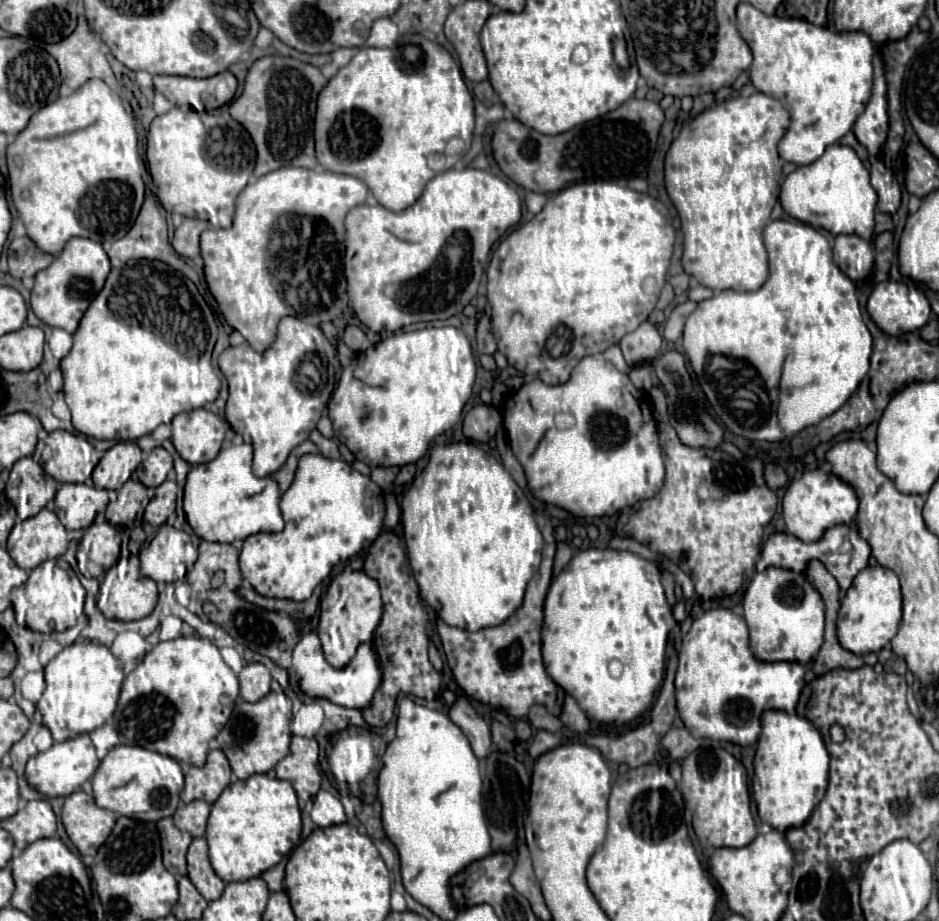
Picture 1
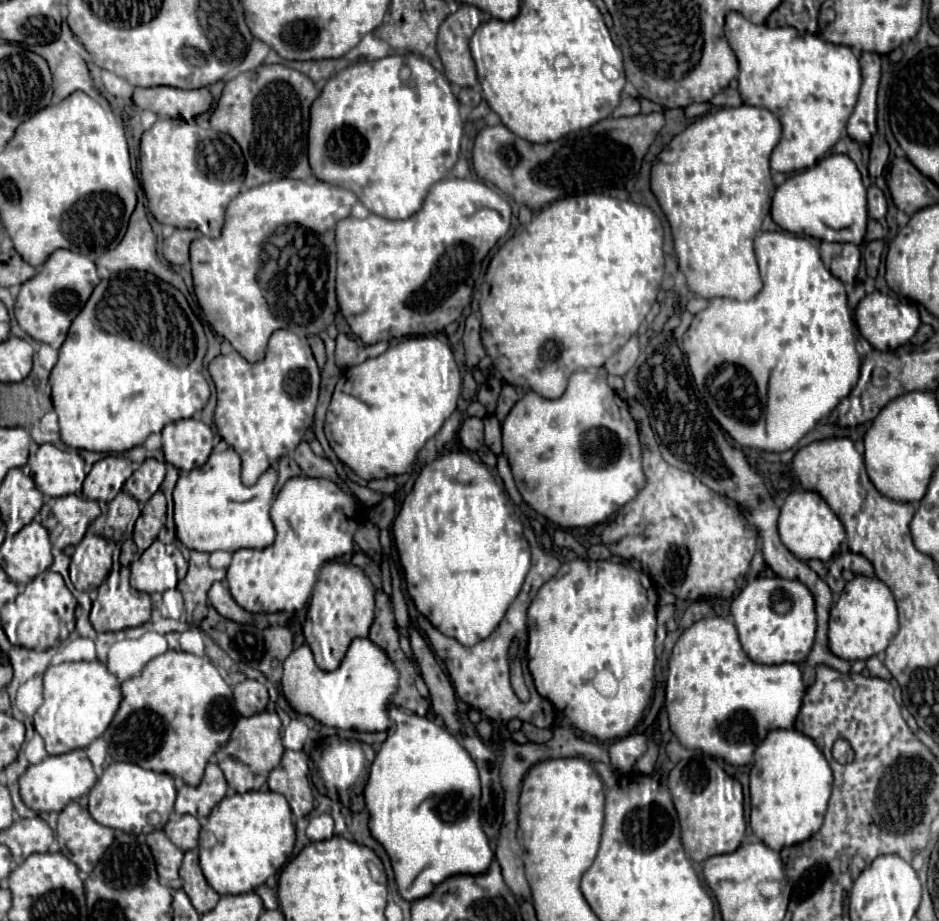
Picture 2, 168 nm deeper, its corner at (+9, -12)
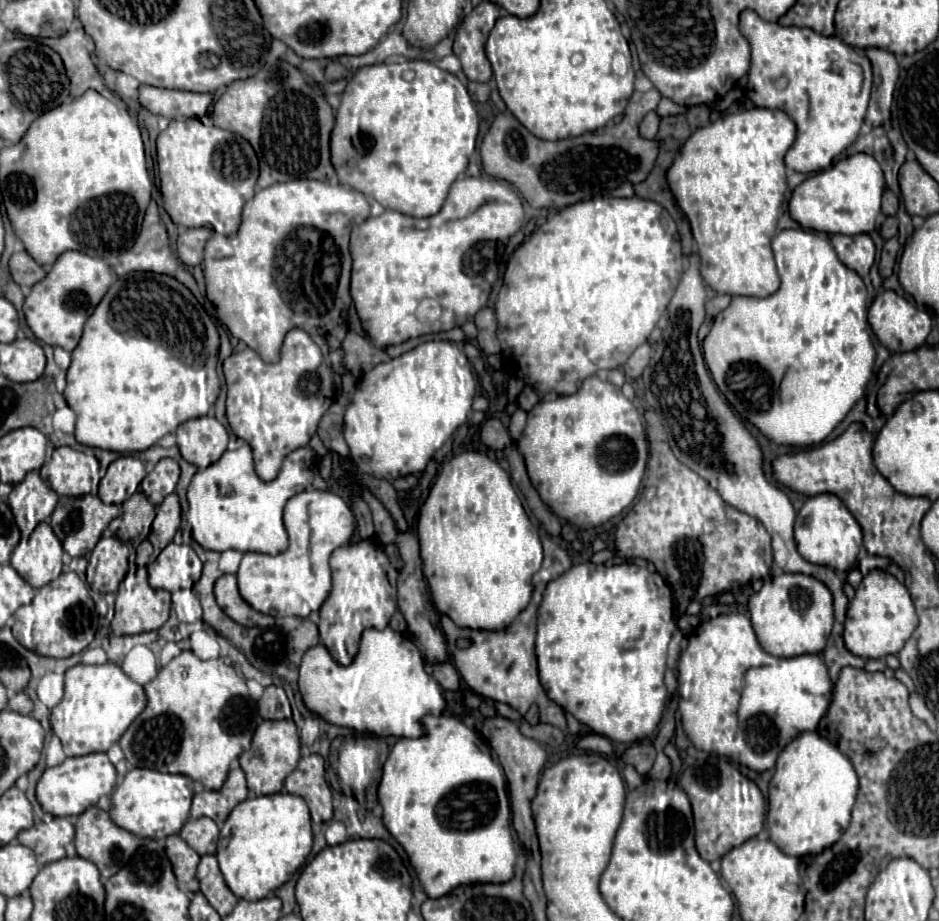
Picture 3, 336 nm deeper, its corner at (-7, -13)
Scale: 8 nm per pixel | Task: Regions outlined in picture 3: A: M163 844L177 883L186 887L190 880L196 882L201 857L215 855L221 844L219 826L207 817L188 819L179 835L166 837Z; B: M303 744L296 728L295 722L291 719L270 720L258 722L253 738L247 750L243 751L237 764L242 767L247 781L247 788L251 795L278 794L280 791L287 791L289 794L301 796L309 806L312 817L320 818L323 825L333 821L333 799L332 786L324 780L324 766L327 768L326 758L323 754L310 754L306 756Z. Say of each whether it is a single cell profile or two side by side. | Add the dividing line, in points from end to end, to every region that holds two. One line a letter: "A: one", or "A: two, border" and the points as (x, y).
A: two, border (178, 835), (190, 846), (200, 857)
B: two, border (302, 752), (295, 767), (285, 777), (282, 787), (284, 789)

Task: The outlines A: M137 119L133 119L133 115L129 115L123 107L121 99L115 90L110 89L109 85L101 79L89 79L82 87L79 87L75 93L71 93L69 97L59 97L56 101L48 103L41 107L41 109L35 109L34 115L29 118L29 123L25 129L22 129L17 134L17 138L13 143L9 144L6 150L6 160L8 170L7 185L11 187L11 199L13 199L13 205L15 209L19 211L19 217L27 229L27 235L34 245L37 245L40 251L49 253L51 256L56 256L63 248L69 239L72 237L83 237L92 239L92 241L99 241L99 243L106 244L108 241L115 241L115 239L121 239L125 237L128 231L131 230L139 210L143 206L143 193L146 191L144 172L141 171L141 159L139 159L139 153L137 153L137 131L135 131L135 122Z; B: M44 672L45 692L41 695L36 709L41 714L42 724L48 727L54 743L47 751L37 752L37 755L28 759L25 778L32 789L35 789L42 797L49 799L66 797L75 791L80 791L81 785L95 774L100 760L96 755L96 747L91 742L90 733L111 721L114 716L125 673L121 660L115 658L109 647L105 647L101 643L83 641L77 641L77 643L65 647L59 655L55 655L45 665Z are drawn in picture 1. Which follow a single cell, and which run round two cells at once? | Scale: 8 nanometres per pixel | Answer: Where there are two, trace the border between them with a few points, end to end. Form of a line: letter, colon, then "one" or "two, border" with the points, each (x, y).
A: one
B: two, border (89, 734), (78, 734), (72, 738), (54, 742)

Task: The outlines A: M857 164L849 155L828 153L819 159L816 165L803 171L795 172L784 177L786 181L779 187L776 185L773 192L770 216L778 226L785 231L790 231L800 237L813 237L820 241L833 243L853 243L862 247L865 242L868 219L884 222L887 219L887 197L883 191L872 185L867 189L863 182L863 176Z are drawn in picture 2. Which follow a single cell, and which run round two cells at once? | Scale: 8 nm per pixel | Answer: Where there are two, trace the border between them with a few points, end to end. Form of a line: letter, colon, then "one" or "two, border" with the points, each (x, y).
A: two, border (867, 189), (866, 208), (868, 218)

